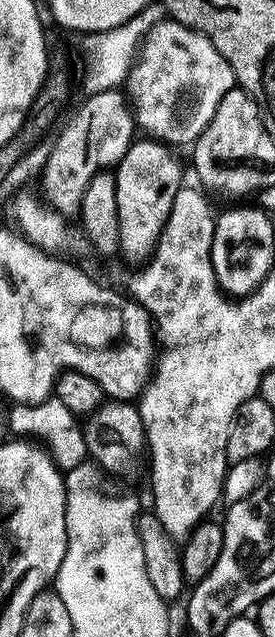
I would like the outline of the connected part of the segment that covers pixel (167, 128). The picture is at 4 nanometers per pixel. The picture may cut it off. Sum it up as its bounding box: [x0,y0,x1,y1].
[125,17,234,145]

